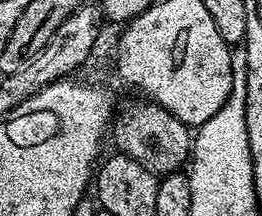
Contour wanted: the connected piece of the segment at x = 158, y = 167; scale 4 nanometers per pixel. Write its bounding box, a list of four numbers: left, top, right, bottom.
[110,98,193,177]

